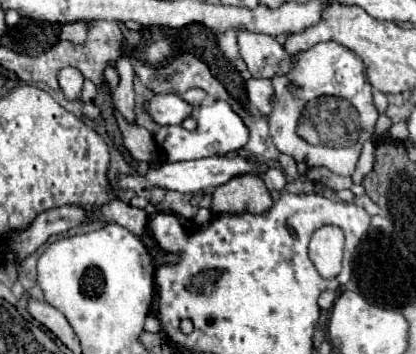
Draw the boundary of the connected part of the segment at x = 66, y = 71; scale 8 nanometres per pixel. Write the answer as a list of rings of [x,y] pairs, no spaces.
[[[63,67],[59,71],[59,85],[65,93],[67,99],[79,99],[81,97],[81,87],[83,87],[83,75],[75,67]]]

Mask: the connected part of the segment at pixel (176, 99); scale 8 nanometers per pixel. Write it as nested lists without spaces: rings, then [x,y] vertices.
[[[169,93],[169,95],[155,95],[149,101],[147,111],[159,125],[181,125],[187,117],[193,115],[195,107],[183,101],[179,95]]]

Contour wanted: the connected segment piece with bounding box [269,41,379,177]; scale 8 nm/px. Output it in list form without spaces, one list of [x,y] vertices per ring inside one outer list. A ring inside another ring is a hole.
[[[335,41],[317,43],[317,45],[309,47],[307,51],[293,55],[291,71],[287,75],[275,75],[273,87],[275,87],[275,101],[273,101],[273,111],[269,115],[269,127],[271,127],[271,137],[273,137],[275,147],[281,153],[295,157],[295,161],[305,161],[309,167],[327,167],[329,171],[333,171],[337,175],[347,175],[347,177],[353,175],[359,153],[361,153],[361,145],[365,139],[369,139],[373,135],[373,127],[379,117],[379,111],[373,105],[373,89],[367,79],[367,69],[365,69],[363,61],[359,59],[359,55],[355,55],[351,49],[347,49]],[[323,93],[347,99],[357,109],[359,119],[361,119],[363,137],[359,137],[359,141],[355,145],[351,145],[351,147],[311,145],[297,135],[295,129],[297,129],[297,121],[299,121],[303,107],[307,105],[307,101],[311,101]]]

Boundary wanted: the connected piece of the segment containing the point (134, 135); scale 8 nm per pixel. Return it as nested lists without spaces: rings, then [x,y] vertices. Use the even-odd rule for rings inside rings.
[[[115,111],[119,129],[123,133],[123,143],[129,149],[129,153],[137,161],[147,161],[147,163],[159,163],[161,161],[161,151],[153,139],[153,135],[139,125],[129,125],[117,111]]]

